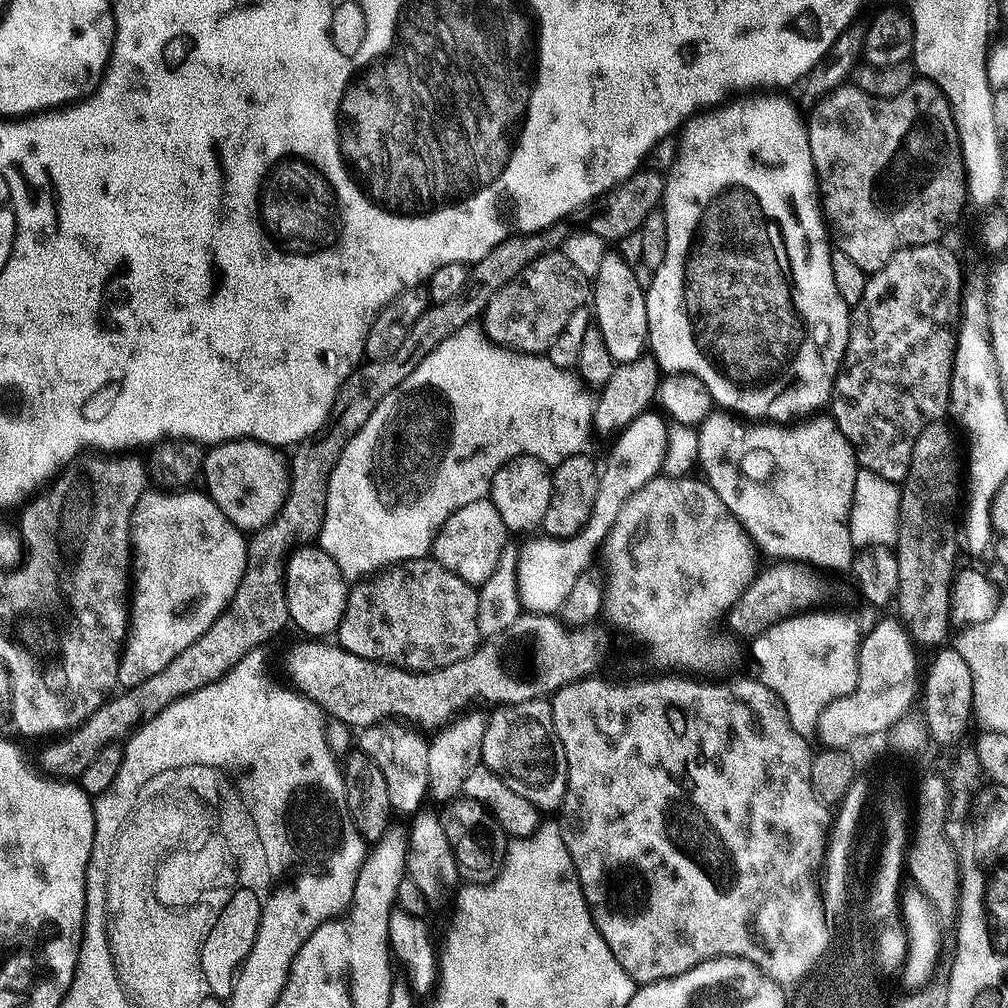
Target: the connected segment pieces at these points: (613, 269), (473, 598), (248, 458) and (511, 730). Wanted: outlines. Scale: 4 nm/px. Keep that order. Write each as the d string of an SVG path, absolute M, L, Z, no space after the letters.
M616 250L602 258L602 267L590 288L590 304L594 309L594 324L600 329L616 364L626 364L645 355L648 348L648 319L646 318L646 288L638 282L635 267L627 264Z
M408 560L351 585L338 629L338 643L358 658L407 668L409 672L432 672L435 668L445 668L469 656L482 643L478 626L479 597L480 593L473 584L458 578L458 574L446 570L446 566L436 560Z
M226 440L223 444L209 447L204 454L204 467L202 469L203 487L206 489L208 497L216 503L218 508L236 526L245 533L251 534L257 528L265 528L282 510L282 502L288 493L288 465L279 447L271 444L264 444L261 440Z
M547 699L521 704L506 704L487 717L486 734L482 738L480 759L491 772L498 774L514 794L534 802L541 810L559 809L566 794L566 754L554 730L552 706Z

